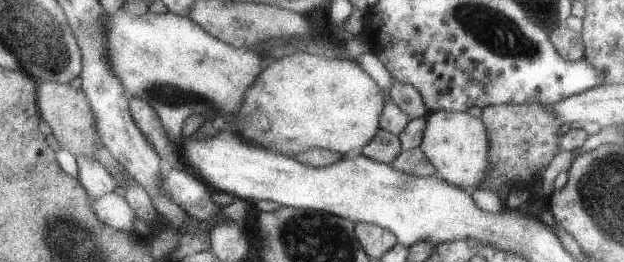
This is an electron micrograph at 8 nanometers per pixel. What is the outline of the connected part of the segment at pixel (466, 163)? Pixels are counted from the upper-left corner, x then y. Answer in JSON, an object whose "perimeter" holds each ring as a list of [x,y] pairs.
{"perimeter":[[[436,111],[426,116],[426,126],[421,145],[437,176],[470,192],[479,188],[487,175],[489,165],[489,140],[487,128],[480,117],[460,111]]]}

